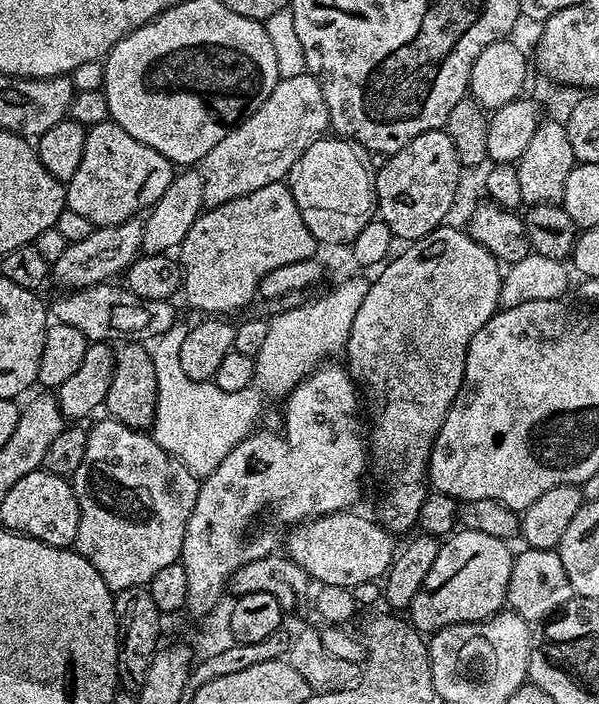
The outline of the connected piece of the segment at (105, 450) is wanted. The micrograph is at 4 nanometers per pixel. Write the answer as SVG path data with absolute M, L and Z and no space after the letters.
M111 418L103 419L88 428L86 455L82 458L82 466L78 466L78 470L70 478L76 501L80 507L80 521L74 548L75 551L82 554L82 558L86 558L86 562L90 562L90 566L94 566L94 570L98 570L98 574L102 574L102 582L106 582L106 586L112 589L113 593L118 593L123 588L147 586L154 578L154 574L158 574L158 570L179 561L182 542L186 538L186 522L190 522L190 514L194 510L194 502L198 498L200 480L177 456L172 456L166 450L162 450L162 446L158 446L158 442L153 440L147 431L131 428Z

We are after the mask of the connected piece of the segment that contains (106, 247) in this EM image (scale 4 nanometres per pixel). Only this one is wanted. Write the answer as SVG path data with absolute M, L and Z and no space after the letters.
M140 216L130 217L125 224L105 228L93 227L87 238L82 238L82 242L69 244L62 258L58 258L58 262L51 265L51 283L56 283L60 290L71 290L111 281L114 278L111 276L119 277L136 261L143 246L144 220Z

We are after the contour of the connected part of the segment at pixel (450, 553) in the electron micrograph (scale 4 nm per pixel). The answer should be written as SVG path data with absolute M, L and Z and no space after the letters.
M461 527L441 543L438 558L426 574L424 586L414 594L410 623L417 632L431 634L451 624L488 620L505 607L514 552L509 541Z

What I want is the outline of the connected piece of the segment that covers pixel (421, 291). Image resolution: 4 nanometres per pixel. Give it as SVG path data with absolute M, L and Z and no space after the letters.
M441 226L435 228L430 234L426 234L420 240L413 240L410 250L406 251L400 258L389 259L387 263L379 269L380 277L369 283L366 290L366 298L362 300L362 306L358 306L358 314L354 314L354 326L350 326L350 338L344 345L343 355L348 355L346 367L348 373L352 375L356 382L356 387L362 393L363 399L372 403L372 436L370 432L370 460L380 471L380 476L388 485L384 488L384 497L380 500L379 523L383 524L389 532L401 534L407 528L415 529L417 527L416 519L418 510L422 510L422 502L427 498L430 485L428 483L428 459L434 446L434 438L438 430L442 430L442 422L446 422L446 414L462 386L462 378L466 370L466 354L474 334L486 326L486 322L492 315L498 311L500 305L500 291L502 290L502 264L486 246L478 243L469 232L463 227L448 228Z

